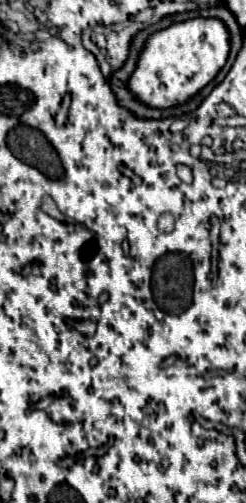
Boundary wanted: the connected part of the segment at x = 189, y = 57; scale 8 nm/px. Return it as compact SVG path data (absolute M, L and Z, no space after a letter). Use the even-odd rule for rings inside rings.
M195 18L173 24L147 38L145 50L129 80L131 92L153 108L169 108L184 104L207 86L223 68L229 54L229 34L219 20Z

